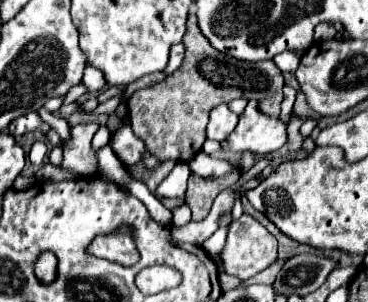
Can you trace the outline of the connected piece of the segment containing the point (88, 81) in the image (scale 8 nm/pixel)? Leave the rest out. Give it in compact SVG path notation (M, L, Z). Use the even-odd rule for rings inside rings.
M87 65L87 67L85 67L83 83L87 85L87 91L91 91L91 93L99 93L99 91L107 85L103 73L101 73L97 67L93 67L93 65Z

